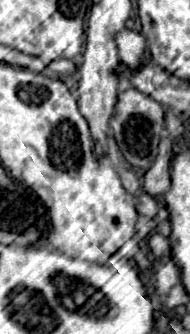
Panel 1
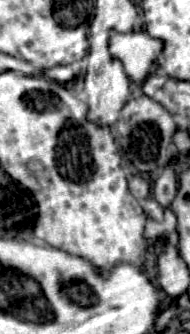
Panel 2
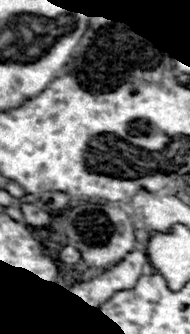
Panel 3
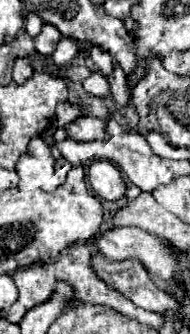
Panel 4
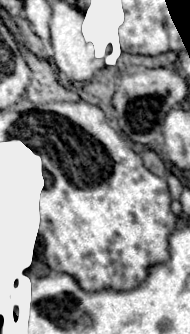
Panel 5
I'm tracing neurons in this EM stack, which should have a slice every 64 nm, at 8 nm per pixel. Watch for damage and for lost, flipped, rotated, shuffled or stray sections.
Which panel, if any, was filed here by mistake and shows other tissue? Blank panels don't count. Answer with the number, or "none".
4

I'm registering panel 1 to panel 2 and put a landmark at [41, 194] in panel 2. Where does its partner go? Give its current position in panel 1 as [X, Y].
[46, 201]

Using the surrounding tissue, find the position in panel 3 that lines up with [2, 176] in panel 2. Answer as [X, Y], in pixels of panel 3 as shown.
[130, 80]

